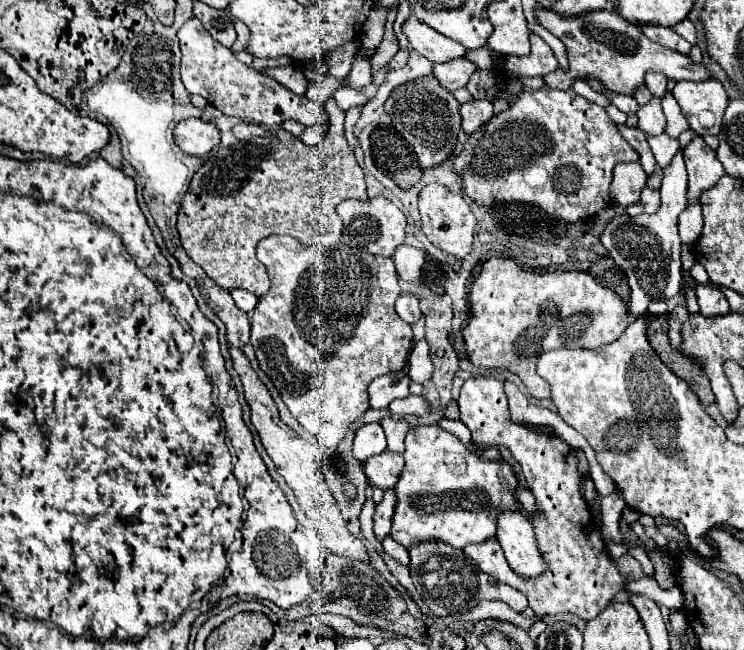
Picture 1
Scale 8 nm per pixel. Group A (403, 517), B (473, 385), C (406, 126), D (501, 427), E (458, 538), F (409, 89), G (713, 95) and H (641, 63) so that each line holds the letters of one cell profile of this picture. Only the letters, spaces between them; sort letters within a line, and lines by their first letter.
A E
B D
C F
G
H

